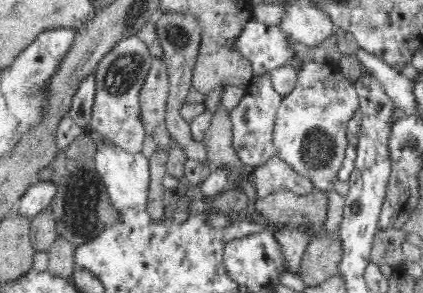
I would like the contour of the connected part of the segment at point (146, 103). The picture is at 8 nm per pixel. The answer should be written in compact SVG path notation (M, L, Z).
M153 60L138 94L140 117L145 129L141 152L148 157L160 144L169 145L171 136L165 128L163 118L168 78L164 62Z

